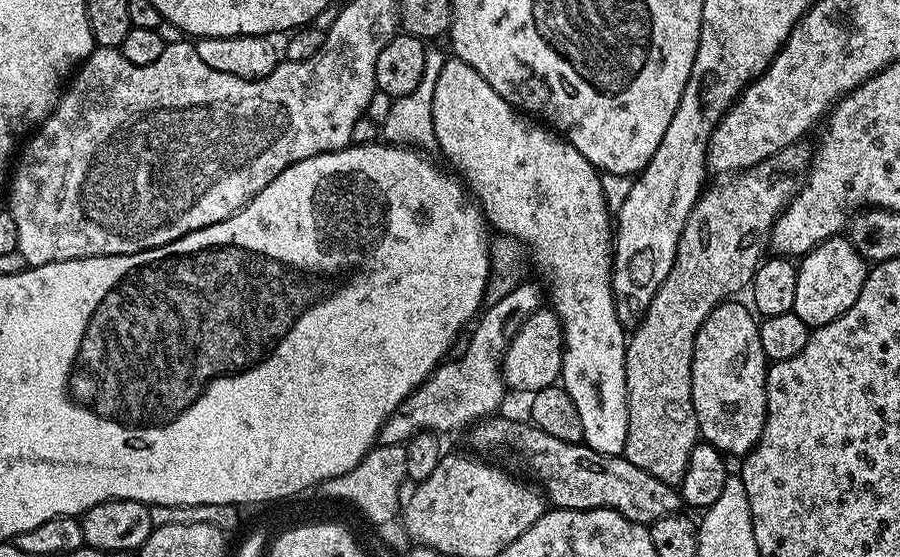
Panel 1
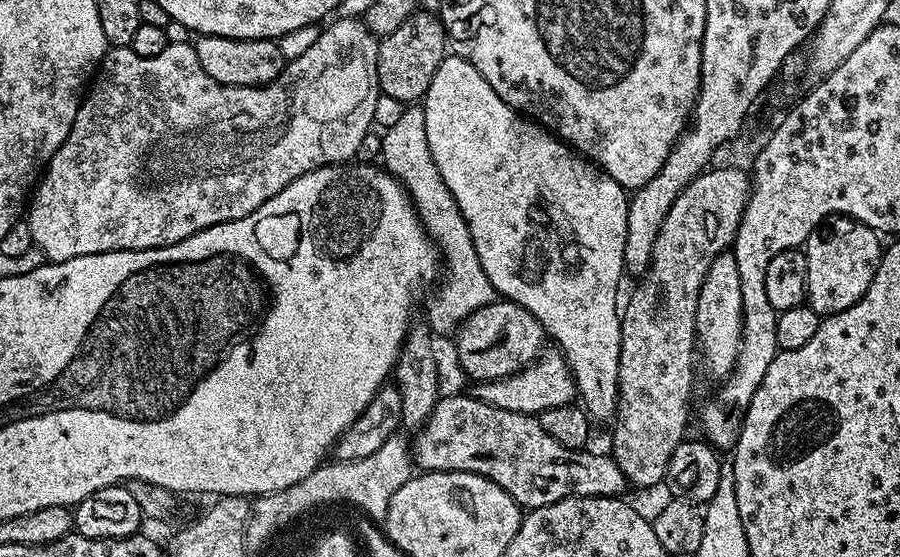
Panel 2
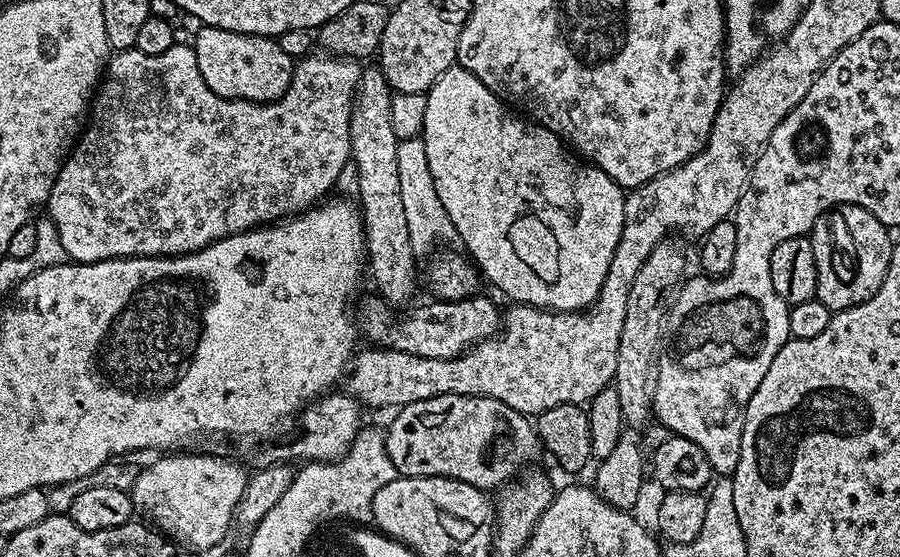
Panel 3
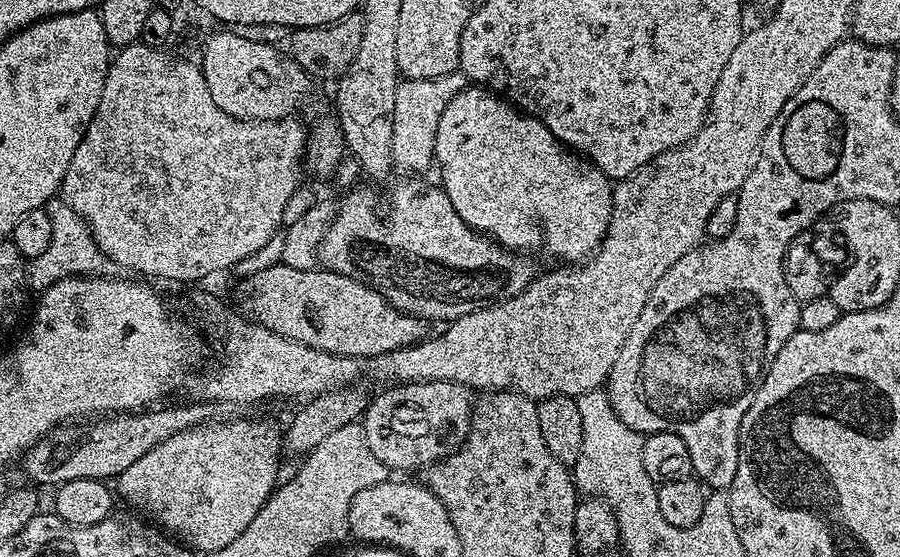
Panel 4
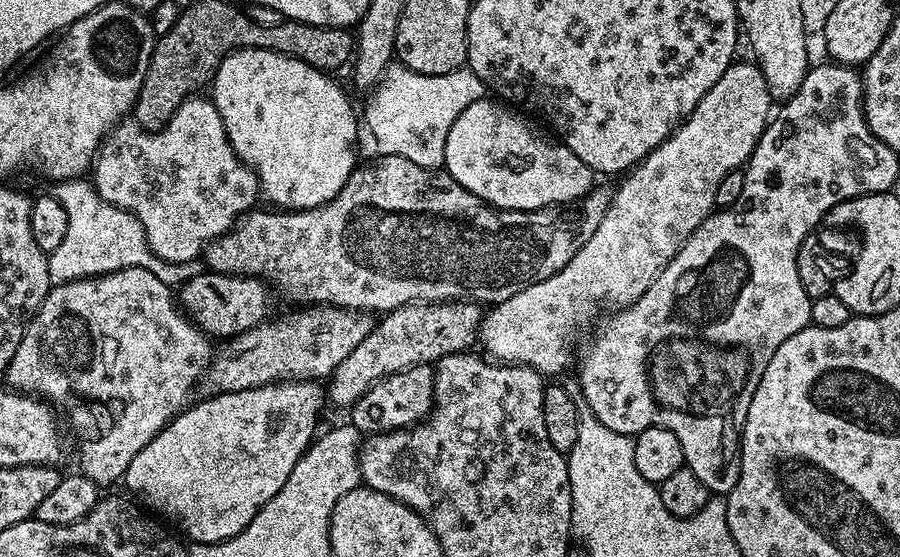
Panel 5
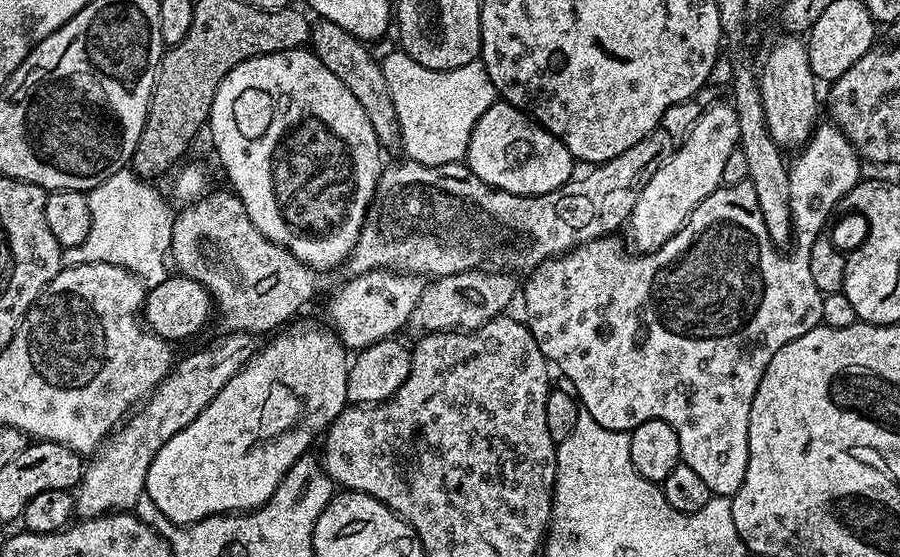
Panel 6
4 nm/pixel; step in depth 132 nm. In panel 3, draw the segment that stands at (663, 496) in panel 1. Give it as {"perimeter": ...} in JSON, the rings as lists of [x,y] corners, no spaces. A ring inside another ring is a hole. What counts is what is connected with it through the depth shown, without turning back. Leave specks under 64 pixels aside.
{"perimeter":[[[442,394],[405,404],[393,416],[396,417],[384,432],[384,445],[386,454],[390,454],[390,462],[394,462],[401,476],[445,476],[475,488],[496,490],[517,479],[521,469],[528,466],[523,464],[542,456],[542,445],[536,437],[533,421],[525,413],[506,406],[506,402],[498,402],[489,396]]]}

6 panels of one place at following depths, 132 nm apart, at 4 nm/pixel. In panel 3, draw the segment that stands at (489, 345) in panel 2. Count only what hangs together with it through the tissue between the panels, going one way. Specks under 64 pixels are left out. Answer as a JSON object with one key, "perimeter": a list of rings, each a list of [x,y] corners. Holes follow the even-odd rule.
{"perimeter":[[[372,294],[372,297],[369,300],[364,300],[360,304],[360,320],[358,316],[358,328],[362,333],[363,339],[364,336],[368,340],[373,340],[373,345],[383,346],[394,352],[405,352],[411,356],[421,356],[422,358],[454,358],[455,356],[461,356],[463,352],[467,352],[469,348],[474,348],[476,345],[481,344],[483,340],[488,340],[491,336],[497,335],[502,327],[502,312],[501,309],[496,309],[496,304],[488,296],[483,296],[483,294],[477,294],[475,296],[469,296],[466,300],[438,300],[433,299],[432,304],[424,304],[421,308],[412,308],[409,307],[407,310],[409,312],[404,312],[401,316],[395,316],[393,305],[386,303],[386,301],[380,299],[379,295]]]}

